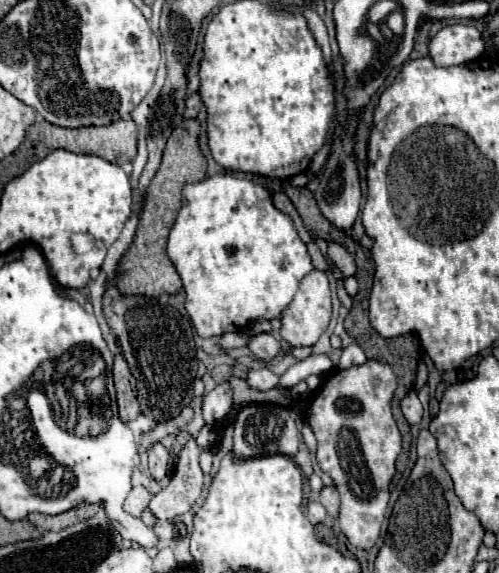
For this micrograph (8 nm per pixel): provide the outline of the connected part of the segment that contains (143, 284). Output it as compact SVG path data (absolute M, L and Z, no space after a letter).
M183 120L181 126L177 126L167 140L161 166L147 188L147 196L145 196L143 212L139 216L135 240L129 246L129 250L123 254L123 258L119 260L119 266L117 266L117 288L125 296L177 294L183 288L175 266L171 264L171 260L165 254L165 246L167 246L169 230L177 218L179 208L181 208L183 186L189 182L201 182L205 178L207 162L199 152L197 136L199 136L199 122Z

